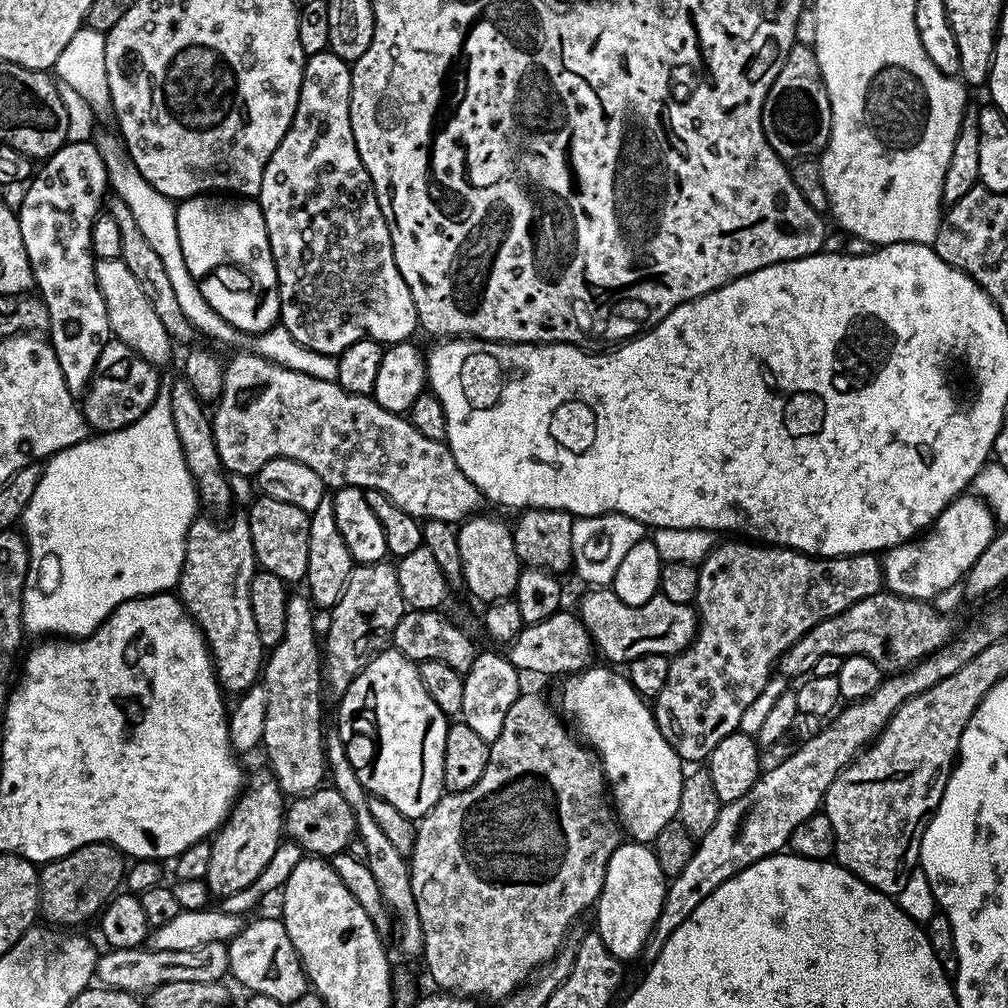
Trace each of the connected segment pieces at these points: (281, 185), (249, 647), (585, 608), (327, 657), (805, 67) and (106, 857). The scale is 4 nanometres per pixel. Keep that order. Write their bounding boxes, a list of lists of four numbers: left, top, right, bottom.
[[258,50,418,357],[178,514,266,694],[578,586,698,666],[322,559,406,698],[762,43,831,162],[39,844,126,926]]

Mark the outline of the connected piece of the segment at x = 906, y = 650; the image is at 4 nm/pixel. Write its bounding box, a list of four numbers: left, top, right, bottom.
[779,590,954,678]

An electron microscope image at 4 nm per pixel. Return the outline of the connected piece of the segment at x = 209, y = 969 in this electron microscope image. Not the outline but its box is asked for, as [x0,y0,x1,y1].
[95,940,229,994]

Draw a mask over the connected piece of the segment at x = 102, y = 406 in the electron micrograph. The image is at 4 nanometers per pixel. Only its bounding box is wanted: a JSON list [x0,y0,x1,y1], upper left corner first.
[82,340,160,432]

